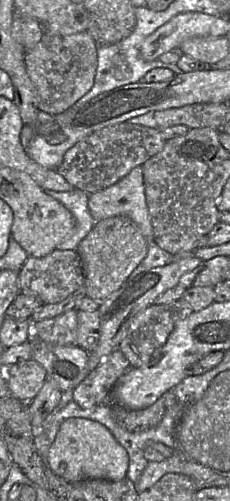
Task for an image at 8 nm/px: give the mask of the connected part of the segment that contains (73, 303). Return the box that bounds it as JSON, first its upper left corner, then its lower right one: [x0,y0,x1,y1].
[19,249,87,322]

